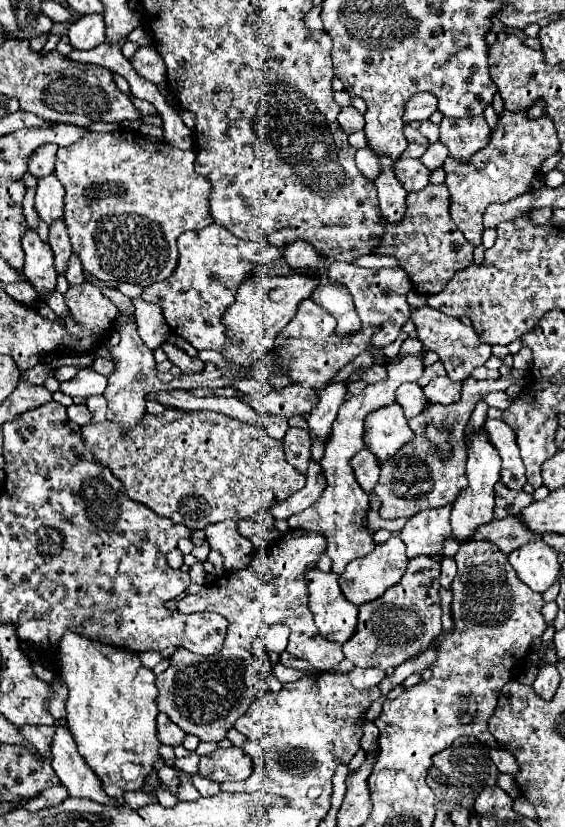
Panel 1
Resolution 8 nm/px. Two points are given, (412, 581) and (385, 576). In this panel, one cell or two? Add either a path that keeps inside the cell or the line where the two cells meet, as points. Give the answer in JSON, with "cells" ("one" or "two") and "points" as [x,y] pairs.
{"cells":"two","points":[[358,607],[365,605],[367,602],[377,601],[377,598],[386,594],[388,589],[396,586],[403,579],[407,571],[409,559]]}

